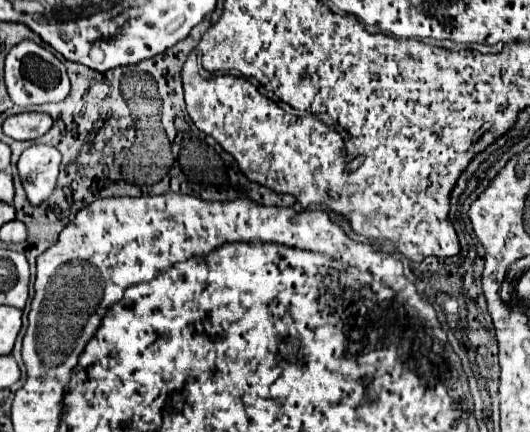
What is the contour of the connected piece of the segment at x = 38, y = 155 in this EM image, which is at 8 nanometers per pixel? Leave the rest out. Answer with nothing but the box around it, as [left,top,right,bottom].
[18,144,60,206]

